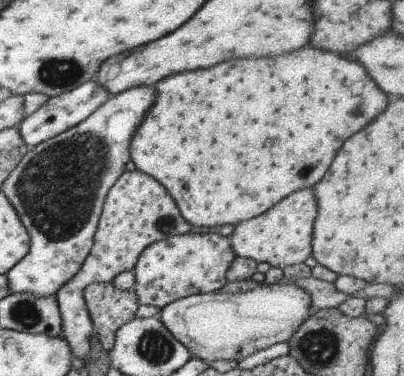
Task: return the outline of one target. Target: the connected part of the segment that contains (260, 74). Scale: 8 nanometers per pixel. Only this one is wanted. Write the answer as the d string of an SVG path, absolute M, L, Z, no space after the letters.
M304 47L304 49L298 49L298 51L288 53L288 55L280 55L280 57L255 59L252 57L252 59L222 61L218 65L210 67L210 69L188 71L188 73L170 75L166 79L160 79L160 83L156 83L154 89L156 89L158 105L150 111L150 115L148 115L150 119L146 119L146 123L140 127L142 137L138 137L138 129L132 136L130 140L130 159L132 159L132 163L136 165L138 171L144 171L144 173L152 175L168 191L168 195L174 199L176 207L180 209L180 215L194 227L236 225L238 222L252 219L264 213L266 209L270 209L274 203L278 203L286 195L290 195L298 189L312 187L328 171L328 165L334 159L340 145L350 135L354 135L356 131L360 131L362 127L372 123L378 117L378 113L382 113L384 107L386 107L386 95L376 87L376 83L368 77L368 73L362 65L358 65L352 59L344 59L336 53L320 51L320 49L314 49L314 47Z

